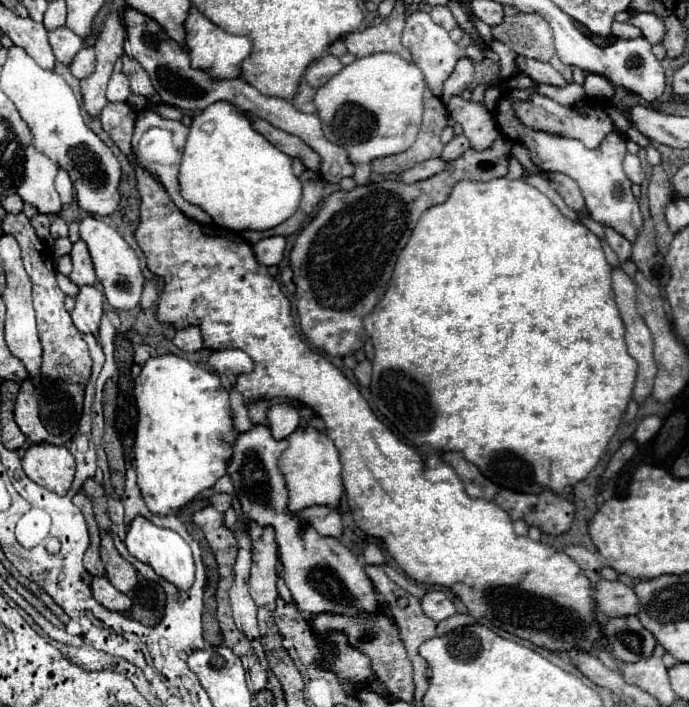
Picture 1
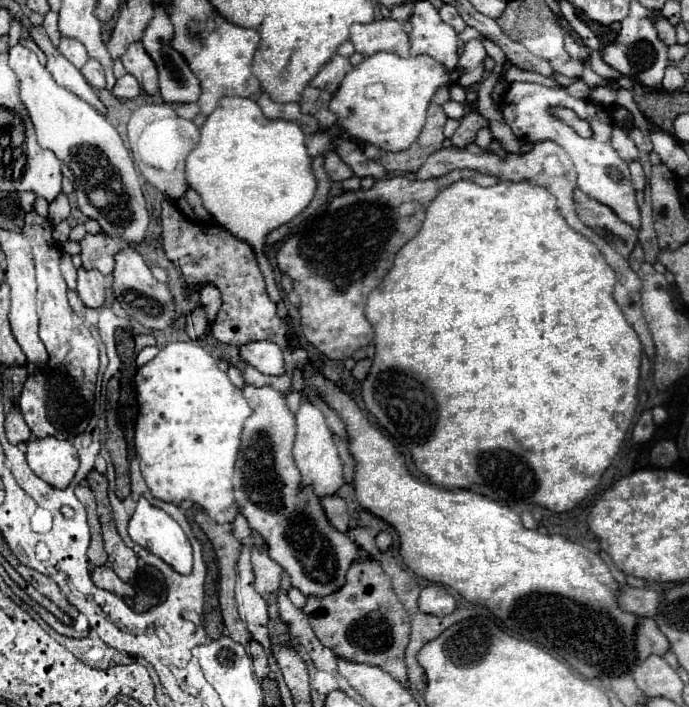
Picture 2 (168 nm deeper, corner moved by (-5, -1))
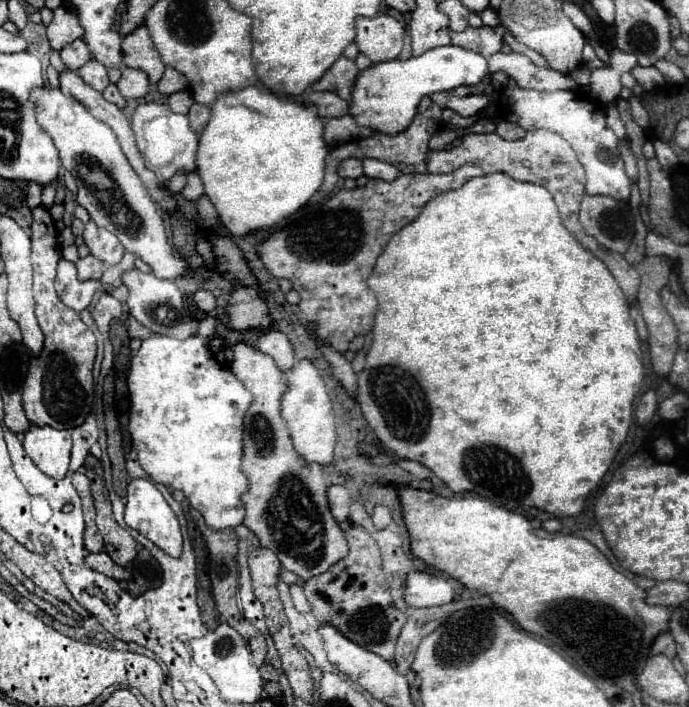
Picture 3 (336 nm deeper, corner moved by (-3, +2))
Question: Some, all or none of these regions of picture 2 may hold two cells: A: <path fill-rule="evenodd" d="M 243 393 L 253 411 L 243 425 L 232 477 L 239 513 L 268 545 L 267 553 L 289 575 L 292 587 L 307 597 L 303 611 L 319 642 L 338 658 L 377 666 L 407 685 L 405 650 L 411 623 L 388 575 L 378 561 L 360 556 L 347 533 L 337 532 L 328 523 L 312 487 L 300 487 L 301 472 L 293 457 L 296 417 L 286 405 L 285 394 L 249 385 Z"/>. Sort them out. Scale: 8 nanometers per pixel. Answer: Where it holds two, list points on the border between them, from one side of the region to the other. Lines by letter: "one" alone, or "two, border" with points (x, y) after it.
A: two, border (361, 556), (348, 568), (342, 587), (323, 598), (315, 598), (312, 595), (307, 597)

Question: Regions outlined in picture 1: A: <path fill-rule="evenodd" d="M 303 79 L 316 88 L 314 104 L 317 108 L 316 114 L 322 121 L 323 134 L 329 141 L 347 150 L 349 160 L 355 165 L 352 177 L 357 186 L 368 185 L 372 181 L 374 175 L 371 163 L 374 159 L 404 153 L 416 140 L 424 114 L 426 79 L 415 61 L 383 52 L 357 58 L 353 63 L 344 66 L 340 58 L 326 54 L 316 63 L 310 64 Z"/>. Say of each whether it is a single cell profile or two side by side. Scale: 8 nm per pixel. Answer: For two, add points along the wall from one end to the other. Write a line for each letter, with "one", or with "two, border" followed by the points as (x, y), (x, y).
A: two, border (344, 66), (328, 81), (316, 88)

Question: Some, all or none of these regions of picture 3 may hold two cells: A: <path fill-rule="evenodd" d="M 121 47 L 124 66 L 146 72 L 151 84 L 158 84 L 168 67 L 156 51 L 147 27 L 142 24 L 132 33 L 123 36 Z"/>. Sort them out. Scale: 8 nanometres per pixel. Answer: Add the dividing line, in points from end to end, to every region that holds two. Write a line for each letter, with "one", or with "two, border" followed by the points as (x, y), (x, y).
A: one

